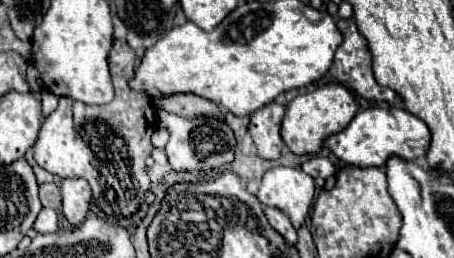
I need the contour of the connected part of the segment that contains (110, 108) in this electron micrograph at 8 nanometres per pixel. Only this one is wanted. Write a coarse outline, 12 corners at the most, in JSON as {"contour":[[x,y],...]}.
{"contour":[[114,42],[114,100],[62,96],[34,160],[84,178],[92,204],[130,218],[152,186],[156,110],[128,88],[136,54]]}

